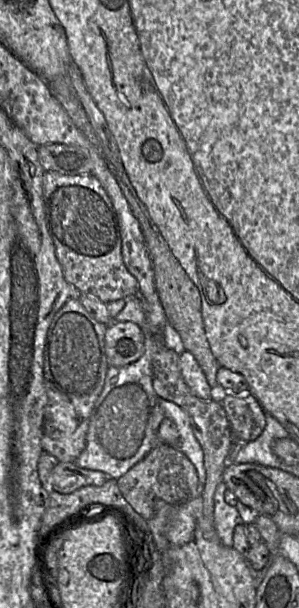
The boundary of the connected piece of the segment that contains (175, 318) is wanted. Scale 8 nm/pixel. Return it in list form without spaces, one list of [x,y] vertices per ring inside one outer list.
[[[117,160],[115,163],[109,163],[108,168],[116,179],[133,215],[139,221],[153,265],[156,292],[165,311],[168,324],[170,324],[179,334],[185,351],[190,352],[201,367],[210,387],[212,388],[212,400],[221,402],[221,394],[227,392],[220,391],[219,384],[216,379],[217,372],[221,366],[213,356],[206,338],[201,312],[200,292],[182,268],[178,260],[172,254],[161,234],[151,222],[147,210],[137,197],[122,163]]]

